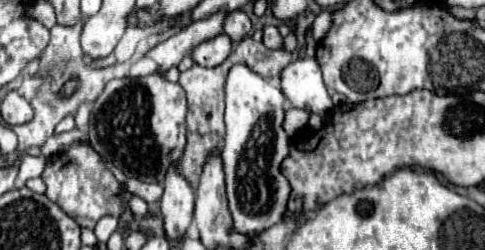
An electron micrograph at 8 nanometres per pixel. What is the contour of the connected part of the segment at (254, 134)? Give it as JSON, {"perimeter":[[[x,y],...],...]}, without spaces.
{"perimeter":[[[243,64],[231,68],[225,92],[227,134],[221,148],[221,160],[229,210],[233,214],[235,230],[257,234],[271,228],[287,214],[291,184],[281,172],[281,164],[289,156],[289,136],[283,130],[285,96],[279,86],[273,86]]]}

